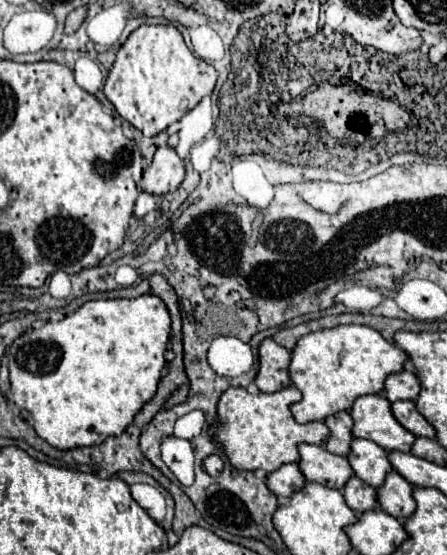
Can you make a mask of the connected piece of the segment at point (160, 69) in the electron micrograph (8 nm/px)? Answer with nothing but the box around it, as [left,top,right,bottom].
[105,26,217,136]

